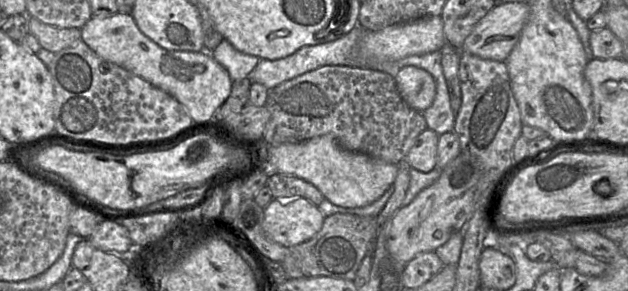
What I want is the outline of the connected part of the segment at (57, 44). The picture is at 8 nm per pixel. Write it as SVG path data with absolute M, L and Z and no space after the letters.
M29 17L30 34L37 38L41 47L57 53L81 39L81 29L59 28Z

